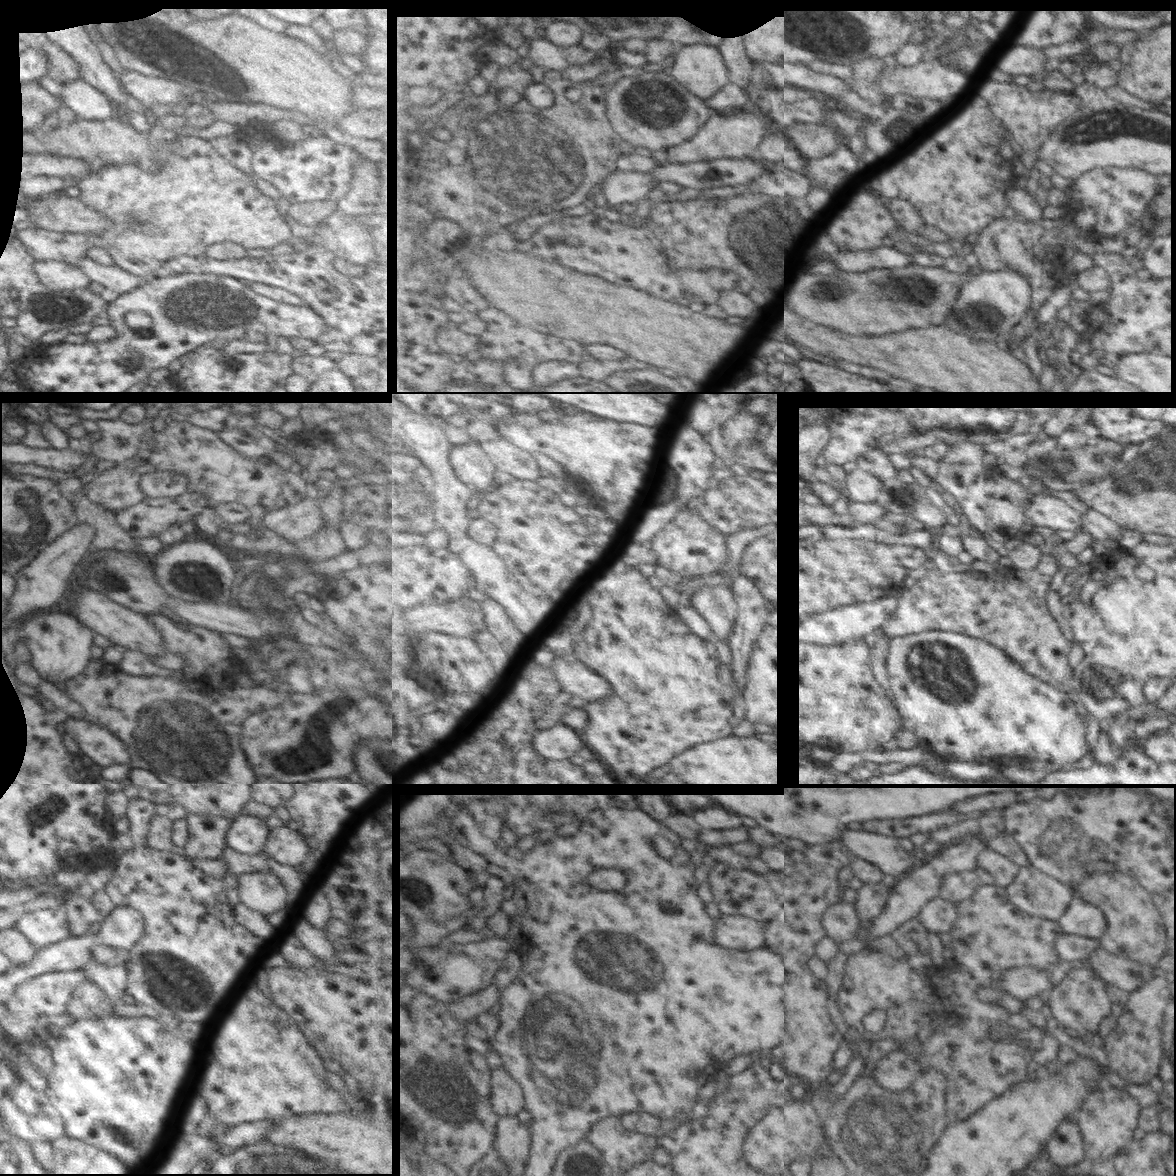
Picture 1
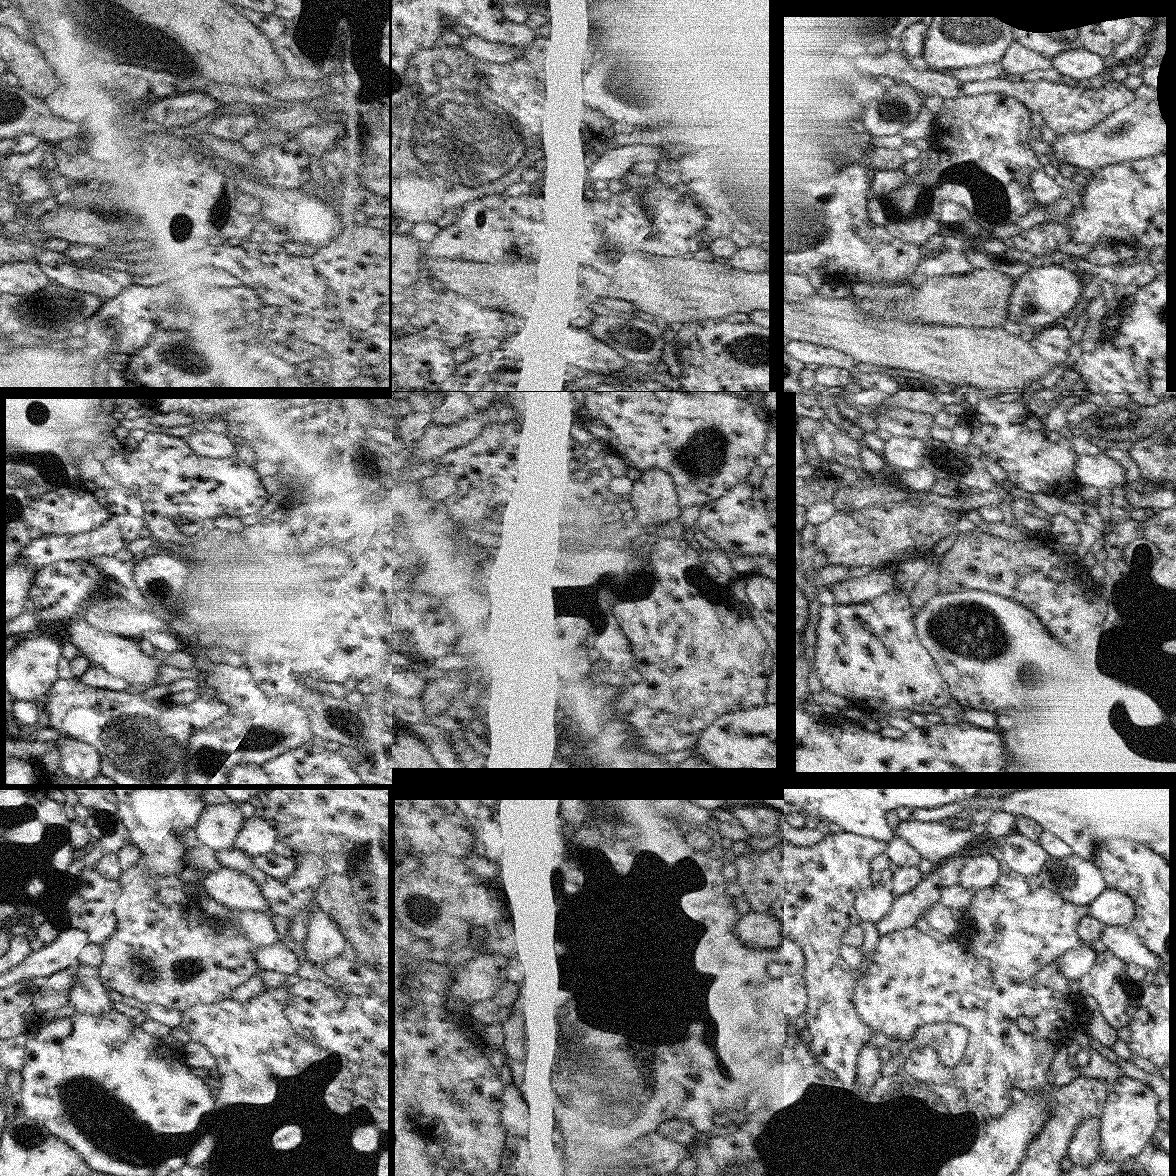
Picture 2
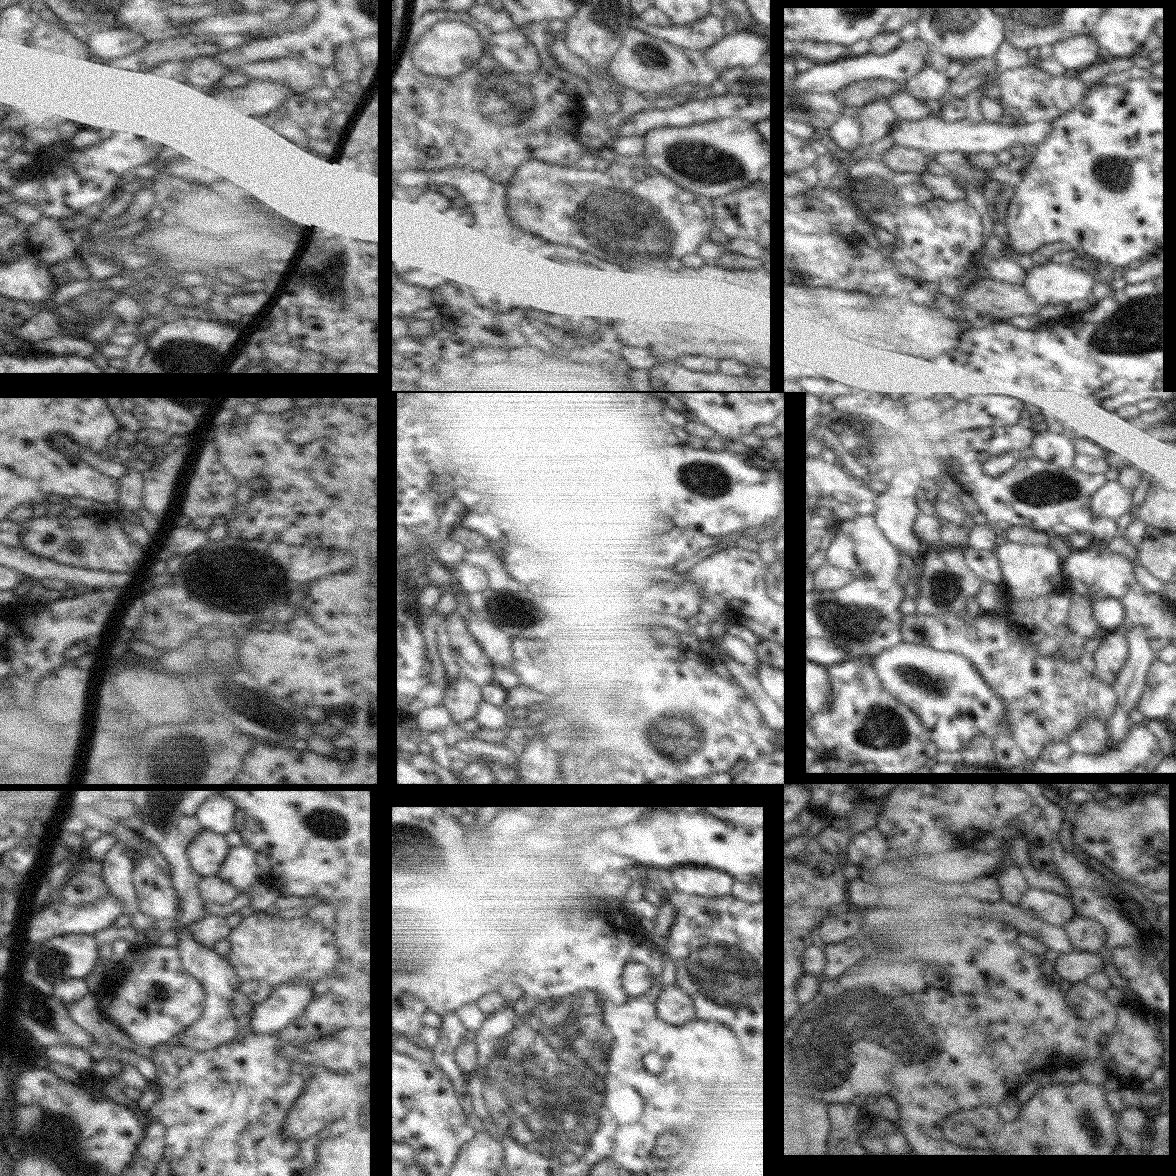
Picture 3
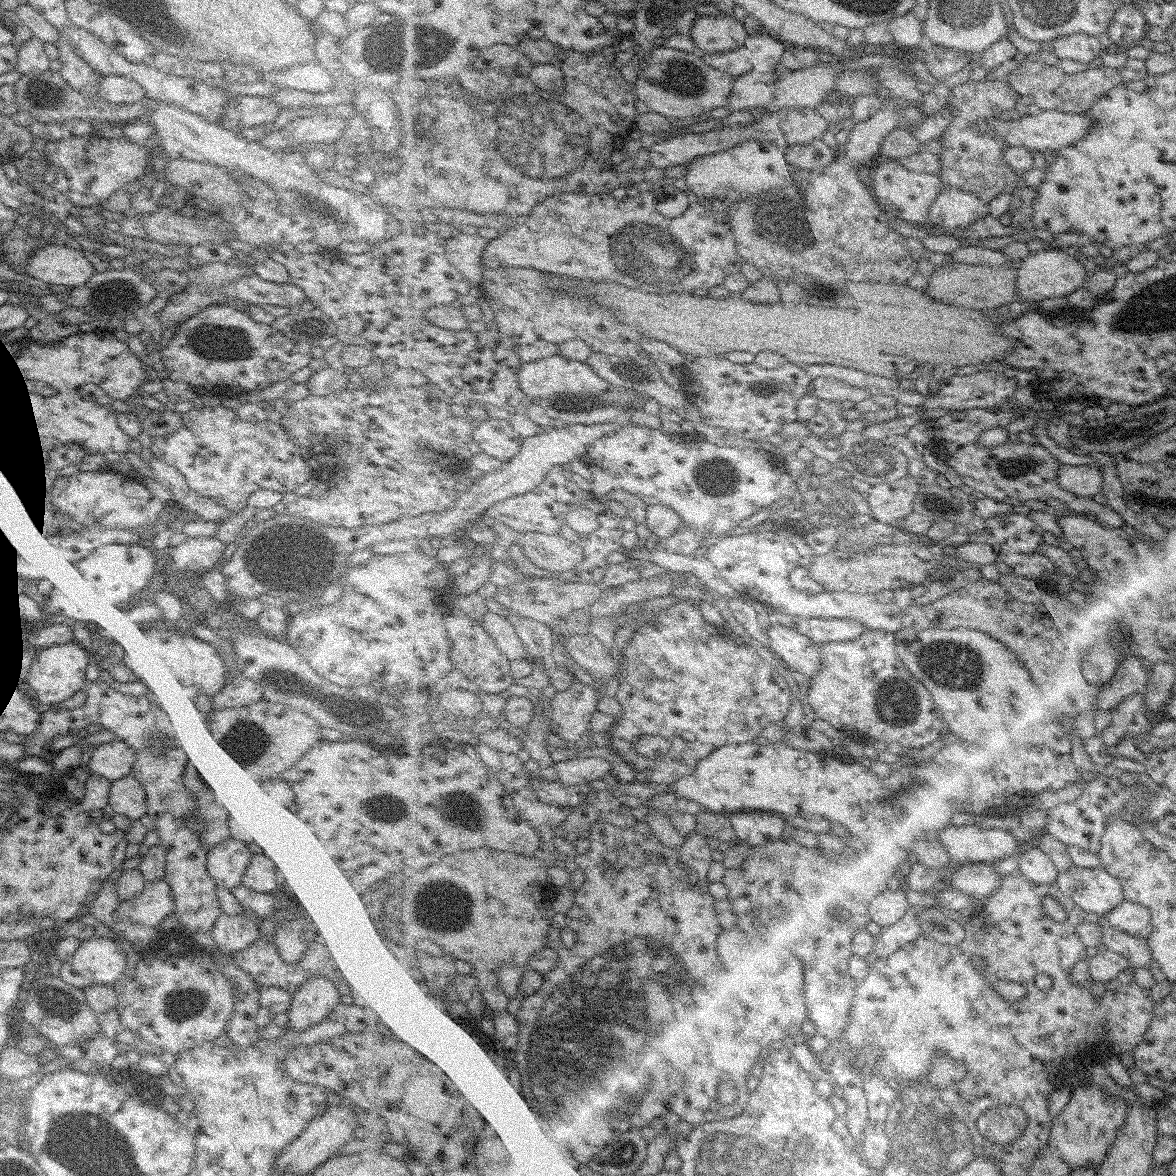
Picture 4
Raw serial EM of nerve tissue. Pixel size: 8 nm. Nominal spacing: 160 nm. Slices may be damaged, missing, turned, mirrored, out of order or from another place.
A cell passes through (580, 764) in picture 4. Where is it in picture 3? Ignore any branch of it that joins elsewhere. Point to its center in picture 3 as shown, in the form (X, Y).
(507, 831)

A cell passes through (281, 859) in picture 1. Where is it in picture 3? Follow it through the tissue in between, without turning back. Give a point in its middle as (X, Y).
(239, 869)

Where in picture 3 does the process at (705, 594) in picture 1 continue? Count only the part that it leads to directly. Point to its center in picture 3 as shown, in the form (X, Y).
(813, 682)

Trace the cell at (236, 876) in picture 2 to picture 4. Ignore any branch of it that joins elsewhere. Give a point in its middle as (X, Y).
(235, 933)

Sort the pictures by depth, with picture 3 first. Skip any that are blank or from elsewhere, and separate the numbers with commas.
3, 4, 2, 1

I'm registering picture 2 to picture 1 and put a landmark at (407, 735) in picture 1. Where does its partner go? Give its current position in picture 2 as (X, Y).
(382, 716)

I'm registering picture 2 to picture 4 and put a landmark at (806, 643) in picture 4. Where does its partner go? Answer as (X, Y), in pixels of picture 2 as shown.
(819, 609)

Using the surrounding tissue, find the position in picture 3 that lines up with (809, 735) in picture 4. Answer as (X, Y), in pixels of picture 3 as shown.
(773, 770)

